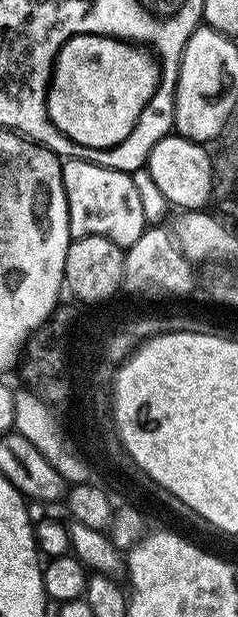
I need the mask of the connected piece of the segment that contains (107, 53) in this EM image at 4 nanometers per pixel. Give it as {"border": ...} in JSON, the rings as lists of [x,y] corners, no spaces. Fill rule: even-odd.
{"border":[[[76,35],[62,45],[45,93],[47,115],[59,134],[94,151],[116,148],[132,134],[157,85],[156,67],[139,51],[105,35]]]}

